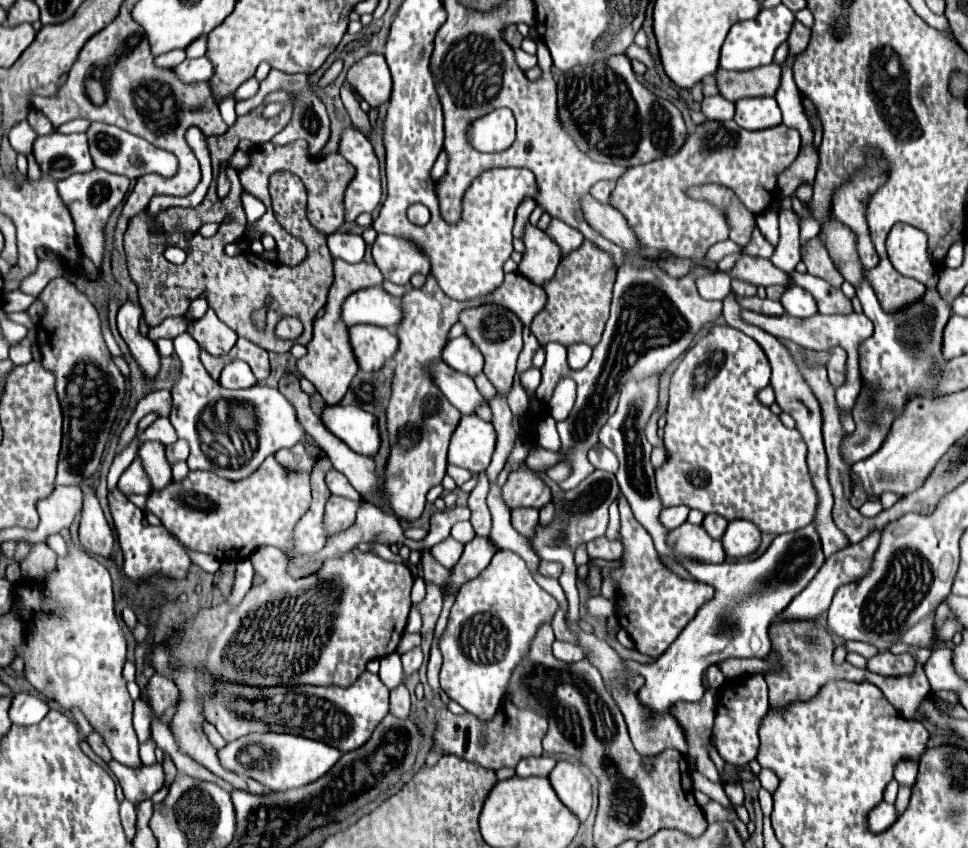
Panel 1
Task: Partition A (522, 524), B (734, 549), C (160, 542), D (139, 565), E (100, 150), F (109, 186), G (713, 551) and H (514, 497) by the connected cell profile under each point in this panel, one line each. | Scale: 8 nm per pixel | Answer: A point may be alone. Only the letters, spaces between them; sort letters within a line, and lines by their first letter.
A
B
C D
E
F
G
H

